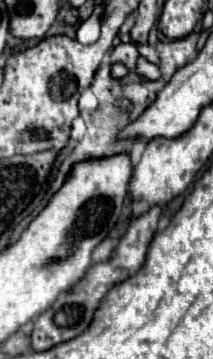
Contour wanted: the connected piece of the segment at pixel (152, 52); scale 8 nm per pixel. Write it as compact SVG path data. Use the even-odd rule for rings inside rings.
M156 28L150 32L150 40L148 40L148 44L144 44L144 46L138 46L138 52L148 60L148 62L152 62L152 64L160 64L160 56L158 56L158 38L156 38Z

